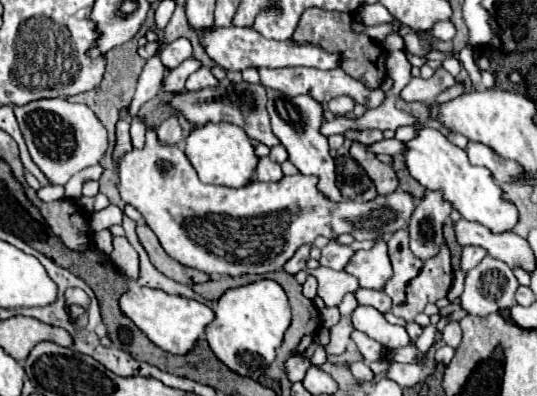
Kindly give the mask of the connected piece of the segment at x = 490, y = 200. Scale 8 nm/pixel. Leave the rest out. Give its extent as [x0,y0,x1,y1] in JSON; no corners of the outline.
[406,128,518,234]

